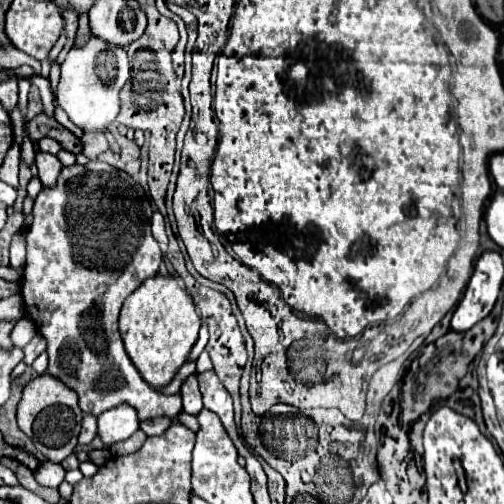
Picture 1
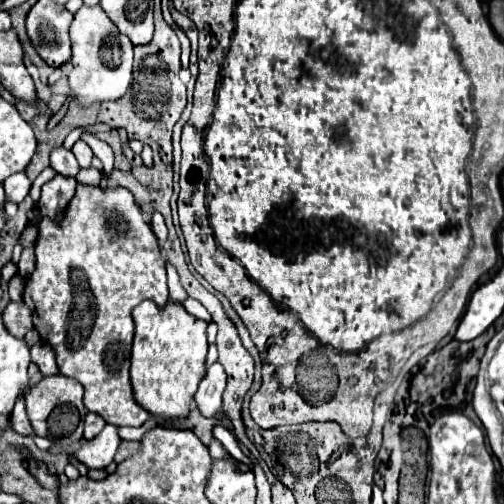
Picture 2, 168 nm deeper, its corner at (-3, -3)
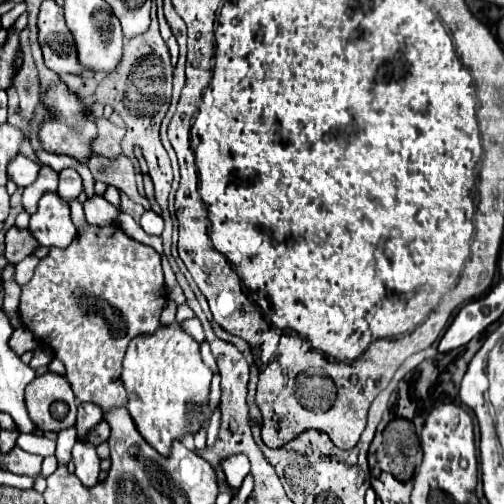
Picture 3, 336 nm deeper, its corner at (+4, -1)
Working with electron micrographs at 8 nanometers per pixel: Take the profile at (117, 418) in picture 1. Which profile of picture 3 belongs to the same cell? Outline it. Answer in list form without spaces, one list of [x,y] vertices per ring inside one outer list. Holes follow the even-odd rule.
[[[76,443],[72,449],[72,459],[76,463],[76,477],[82,481],[82,485],[94,487],[100,475],[100,459],[96,455],[96,447]]]

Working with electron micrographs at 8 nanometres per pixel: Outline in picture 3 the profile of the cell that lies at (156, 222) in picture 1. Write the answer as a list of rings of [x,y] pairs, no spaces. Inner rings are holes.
[[[152,209],[146,211],[146,213],[142,215],[140,225],[142,225],[142,229],[144,229],[146,233],[150,233],[150,235],[160,235],[162,229],[164,229],[164,221],[162,221],[162,217],[156,215]]]

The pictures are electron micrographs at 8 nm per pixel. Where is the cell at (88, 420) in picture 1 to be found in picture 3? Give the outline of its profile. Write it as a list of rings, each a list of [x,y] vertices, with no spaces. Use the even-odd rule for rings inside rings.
[[[82,403],[78,407],[78,419],[76,419],[78,437],[88,433],[88,429],[98,425],[100,421],[102,421],[102,409],[96,403]]]

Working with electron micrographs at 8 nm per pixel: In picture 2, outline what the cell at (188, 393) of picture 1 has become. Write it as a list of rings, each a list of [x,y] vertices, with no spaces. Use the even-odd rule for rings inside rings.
[[[216,426],[213,429],[214,437],[219,440],[228,453],[237,459],[239,462],[244,463],[249,466],[250,470],[253,469],[252,460],[245,456],[242,450],[240,449],[237,440],[234,435],[229,431],[229,429],[223,426]]]

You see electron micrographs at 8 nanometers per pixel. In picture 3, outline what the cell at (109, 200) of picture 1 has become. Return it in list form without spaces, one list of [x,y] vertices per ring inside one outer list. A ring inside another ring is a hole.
[[[88,225],[86,231],[82,231],[82,233],[76,235],[76,241],[72,241],[72,245],[68,249],[50,249],[50,255],[44,257],[40,261],[40,265],[36,267],[34,277],[26,285],[22,285],[20,317],[22,317],[22,323],[26,325],[26,329],[32,331],[44,345],[52,347],[56,359],[60,359],[66,365],[66,379],[68,379],[68,383],[70,383],[76,399],[78,401],[96,403],[96,405],[100,405],[104,409],[104,413],[108,413],[108,409],[112,409],[116,405],[126,405],[126,389],[122,385],[120,375],[122,375],[122,359],[124,359],[124,353],[126,353],[128,343],[134,337],[138,337],[138,335],[150,335],[150,333],[154,333],[160,327],[160,321],[158,319],[160,319],[160,313],[162,313],[166,301],[168,301],[168,295],[166,295],[166,287],[164,287],[164,275],[162,275],[160,255],[152,247],[134,241],[124,231],[120,231],[118,225],[106,225],[106,227]]]

